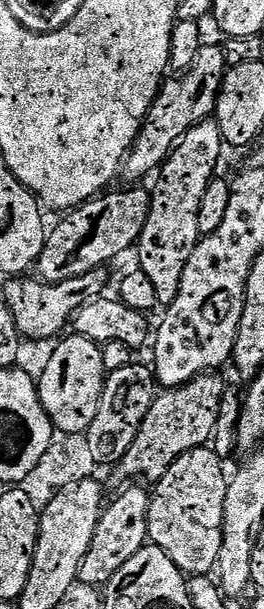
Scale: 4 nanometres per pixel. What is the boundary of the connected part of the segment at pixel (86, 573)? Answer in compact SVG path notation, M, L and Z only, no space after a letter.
M126 488L114 501L103 507L98 517L96 534L92 534L92 546L88 546L88 554L82 563L80 580L95 586L105 585L107 580L148 544L148 510L151 493L142 488Z

